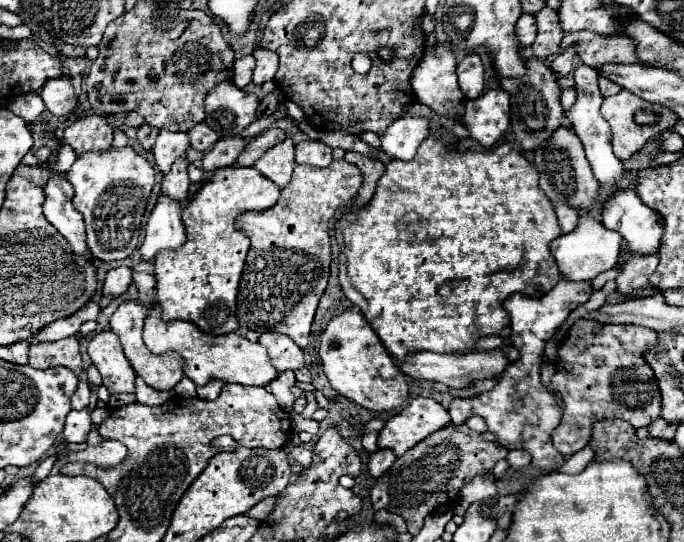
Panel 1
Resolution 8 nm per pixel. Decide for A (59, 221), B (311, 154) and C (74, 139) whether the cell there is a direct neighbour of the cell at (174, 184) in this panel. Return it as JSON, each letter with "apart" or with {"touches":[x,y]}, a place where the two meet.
{"A":"apart","B":"apart","C":"apart"}

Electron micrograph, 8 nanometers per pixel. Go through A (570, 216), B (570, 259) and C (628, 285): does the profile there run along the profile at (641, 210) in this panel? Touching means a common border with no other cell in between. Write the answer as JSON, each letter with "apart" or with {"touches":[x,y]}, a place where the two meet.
{"A":"apart","B":{"touches":[614,230]},"C":{"touches":[642,256]}}

